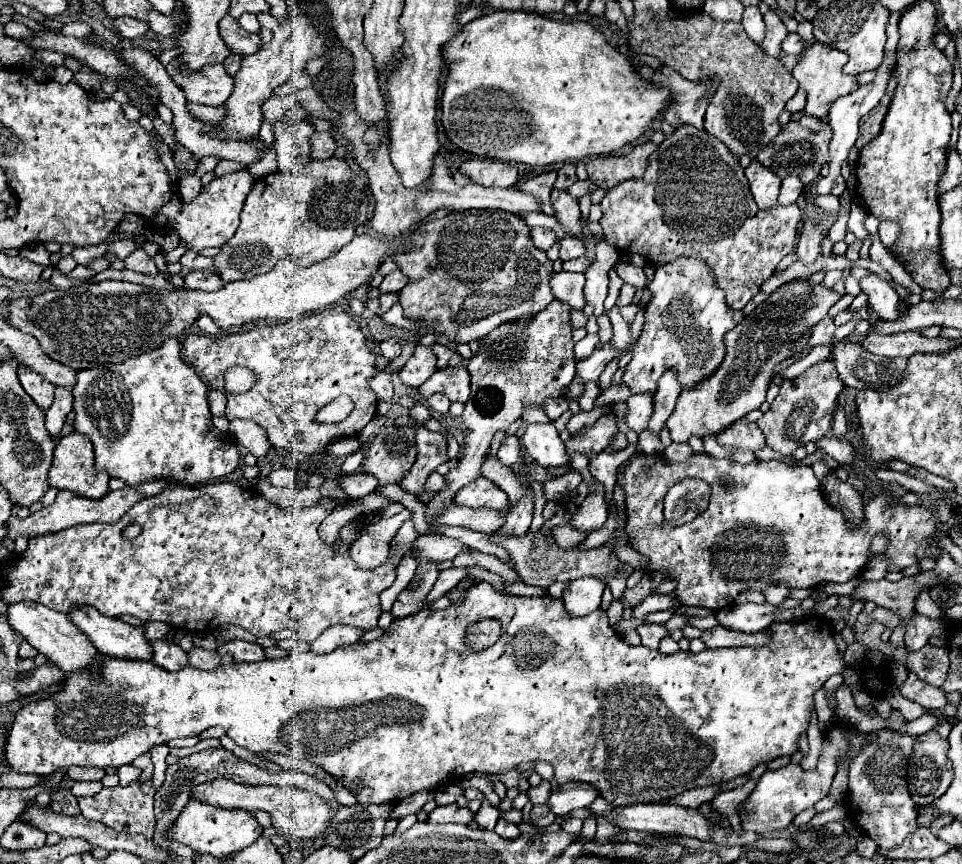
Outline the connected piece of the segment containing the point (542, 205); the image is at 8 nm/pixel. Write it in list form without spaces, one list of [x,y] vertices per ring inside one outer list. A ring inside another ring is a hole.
[[[551,171],[551,173],[547,173],[547,175],[539,175],[539,177],[535,177],[535,179],[527,179],[527,181],[521,185],[523,193],[529,193],[529,195],[533,195],[533,197],[539,201],[539,209],[541,209],[545,215],[553,215],[553,213],[555,213],[555,209],[553,209],[553,205],[551,205],[551,199],[549,199],[555,179],[557,179],[557,173]]]

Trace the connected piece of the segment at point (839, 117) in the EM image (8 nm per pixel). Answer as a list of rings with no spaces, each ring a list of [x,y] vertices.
[[[885,57],[883,63],[881,63],[879,69],[877,69],[877,77],[875,77],[871,83],[861,85],[861,87],[859,87],[857,91],[853,91],[851,95],[843,97],[843,99],[837,99],[837,101],[833,103],[833,107],[831,107],[831,111],[829,111],[829,123],[831,123],[831,127],[833,127],[833,131],[835,131],[835,137],[831,139],[831,165],[829,165],[829,175],[827,175],[825,179],[819,179],[819,181],[817,181],[817,193],[819,193],[819,195],[827,195],[827,193],[831,191],[833,181],[839,177],[841,161],[847,159],[849,149],[855,145],[855,139],[857,139],[857,135],[859,135],[859,129],[857,129],[859,119],[861,119],[865,113],[869,113],[869,111],[881,101],[881,97],[885,95],[887,83],[889,83],[889,79],[891,79],[895,67],[897,67],[897,57]]]

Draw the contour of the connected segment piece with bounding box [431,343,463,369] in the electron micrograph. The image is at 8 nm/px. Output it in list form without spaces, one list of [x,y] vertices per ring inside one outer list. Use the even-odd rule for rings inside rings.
[[[435,343],[431,349],[433,349],[433,353],[437,355],[437,367],[439,367],[439,369],[455,367],[455,365],[459,365],[459,363],[463,361],[459,353],[451,351],[449,347],[445,347],[445,345],[441,345],[441,343]]]

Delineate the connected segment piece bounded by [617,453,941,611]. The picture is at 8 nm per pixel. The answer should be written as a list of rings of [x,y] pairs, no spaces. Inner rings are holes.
[[[705,453],[693,455],[685,463],[669,463],[659,455],[633,455],[619,467],[617,483],[625,489],[625,511],[627,511],[627,535],[635,551],[649,559],[649,571],[667,569],[669,579],[677,581],[677,597],[681,605],[695,605],[707,609],[723,609],[733,603],[741,591],[763,591],[771,583],[785,583],[791,589],[811,589],[819,583],[845,583],[861,573],[871,561],[869,545],[877,531],[885,531],[889,547],[883,557],[901,567],[921,563],[925,557],[935,559],[941,553],[937,541],[931,539],[935,533],[933,511],[921,505],[901,505],[897,499],[883,495],[873,497],[865,503],[865,519],[857,529],[847,527],[843,513],[829,505],[819,489],[819,481],[809,465],[789,465],[783,461],[757,461],[741,465],[729,459],[713,459]],[[685,477],[699,477],[711,485],[711,499],[705,513],[695,517],[691,523],[681,527],[659,527],[663,523],[663,497],[665,493]]]

